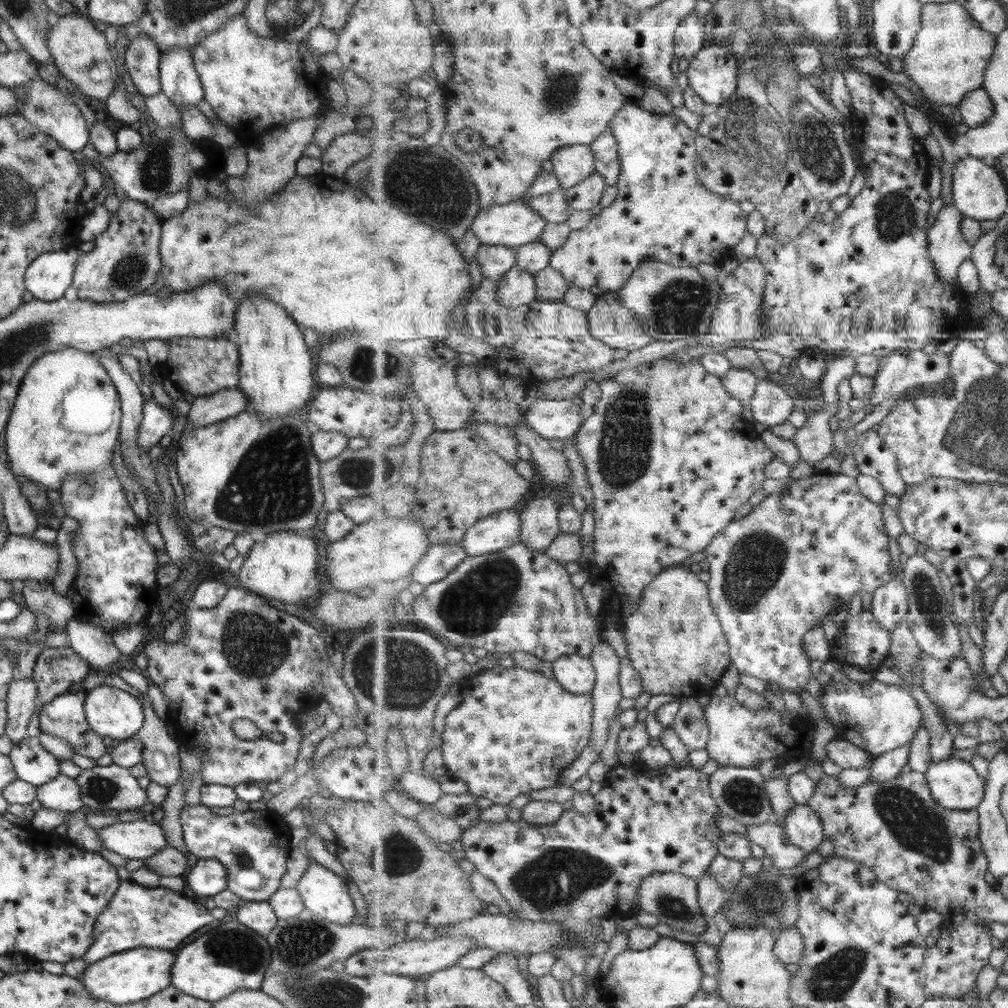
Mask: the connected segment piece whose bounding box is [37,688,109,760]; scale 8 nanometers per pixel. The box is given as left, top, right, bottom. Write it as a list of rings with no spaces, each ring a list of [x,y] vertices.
[[[77,688],[70,689],[69,692],[58,694],[51,701],[46,702],[41,708],[37,709],[38,729],[40,732],[52,734],[64,740],[75,754],[91,758],[93,760],[103,756],[109,749],[103,745],[103,738],[97,736],[85,720],[83,703],[86,695],[85,690]]]

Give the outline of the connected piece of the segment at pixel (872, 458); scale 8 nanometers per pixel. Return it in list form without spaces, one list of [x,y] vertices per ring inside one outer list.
[[[870,428],[860,435],[853,456],[860,474],[877,478],[886,492],[895,497],[905,496],[908,484],[900,473],[897,455],[888,447],[876,428]]]

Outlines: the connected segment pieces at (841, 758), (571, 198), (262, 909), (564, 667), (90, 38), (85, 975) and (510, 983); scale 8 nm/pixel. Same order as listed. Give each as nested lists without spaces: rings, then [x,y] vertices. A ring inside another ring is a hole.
[[[835,737],[829,741],[825,746],[825,751],[827,758],[842,769],[867,768],[868,762],[872,762],[866,750],[841,737]]]
[[[594,172],[581,184],[566,189],[570,210],[591,210],[591,208],[595,208],[601,202],[607,185],[605,178],[598,172]]]
[[[244,901],[235,914],[239,924],[245,924],[249,930],[257,934],[267,934],[276,924],[276,916],[267,901]]]
[[[565,655],[553,663],[552,670],[553,678],[573,694],[591,695],[596,688],[596,668],[589,657]]]
[[[61,16],[52,19],[51,28],[45,36],[45,47],[49,51],[53,66],[60,73],[63,83],[89,98],[105,100],[113,91],[114,81],[118,76],[114,63],[114,52],[107,46],[105,36],[98,32],[87,18],[82,16]],[[99,64],[107,64],[112,75],[95,82],[95,80],[91,80],[89,70],[93,66],[99,68]]]
[[[132,948],[118,953],[105,955],[97,962],[85,966],[79,977],[85,993],[99,998],[114,1006],[133,1004],[153,996],[170,986],[170,966],[174,961],[174,953],[160,948]]]
[[[499,953],[492,961],[485,963],[482,969],[489,977],[503,985],[509,997],[518,1006],[533,1005],[537,997],[533,997],[532,984],[523,976],[519,962],[512,953]]]

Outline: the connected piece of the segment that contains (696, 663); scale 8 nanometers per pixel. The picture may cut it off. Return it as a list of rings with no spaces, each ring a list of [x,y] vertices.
[[[675,565],[661,572],[647,586],[637,610],[622,628],[634,669],[643,679],[644,691],[671,696],[713,696],[713,689],[731,666],[730,647],[715,614],[708,584],[697,574]]]

